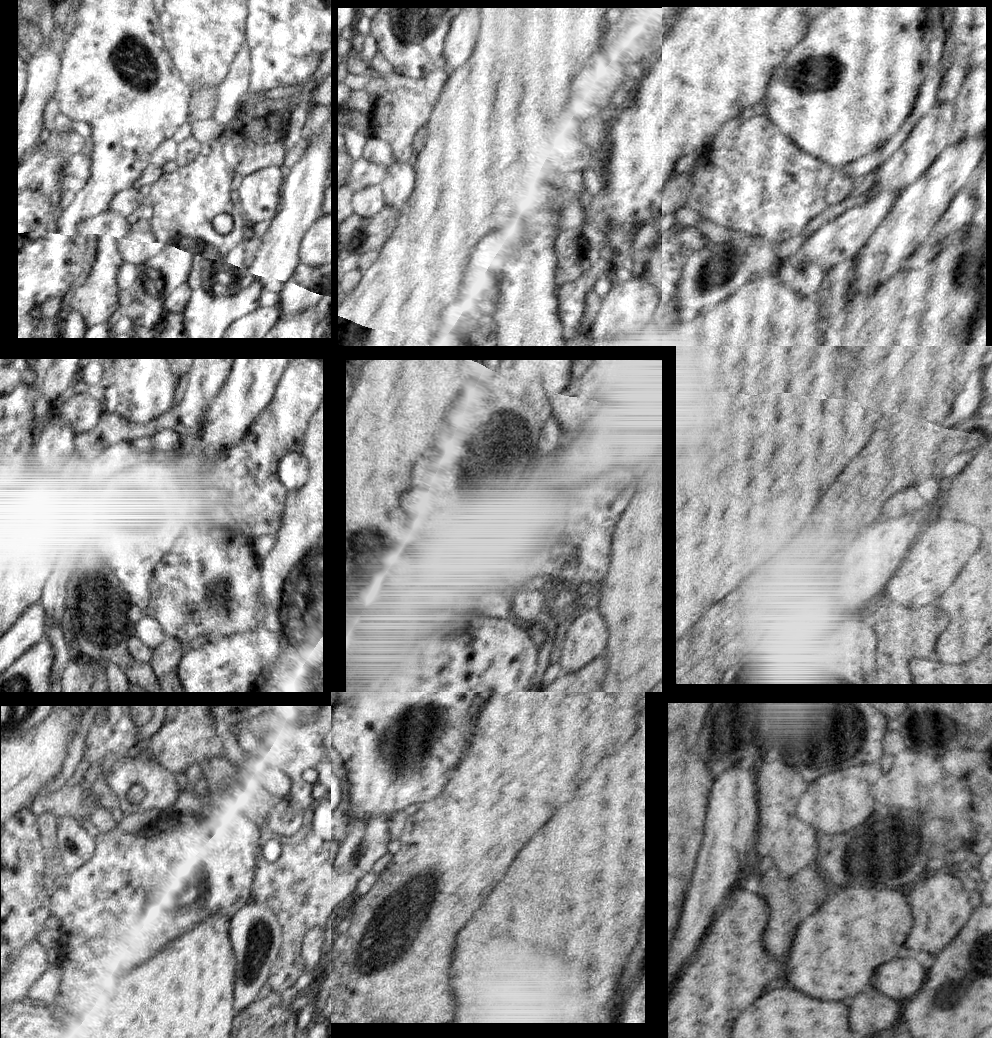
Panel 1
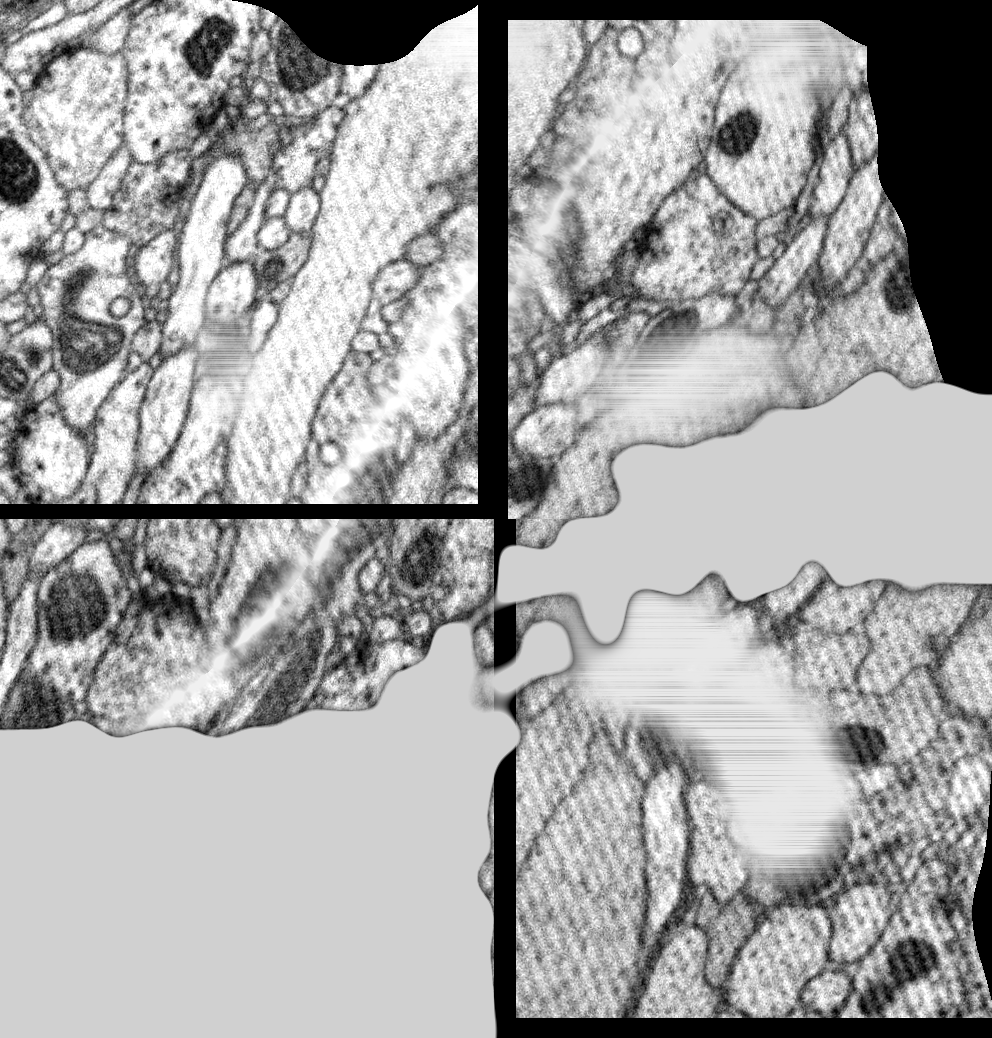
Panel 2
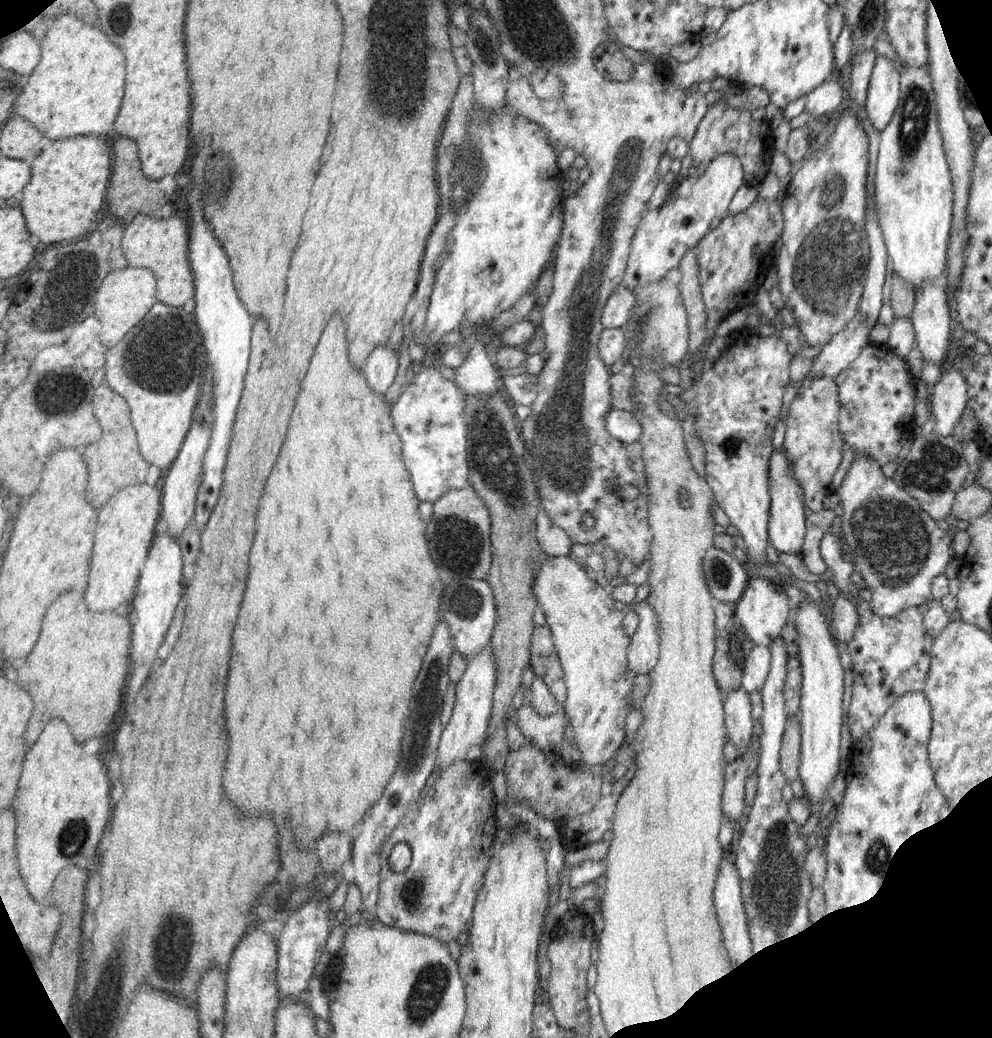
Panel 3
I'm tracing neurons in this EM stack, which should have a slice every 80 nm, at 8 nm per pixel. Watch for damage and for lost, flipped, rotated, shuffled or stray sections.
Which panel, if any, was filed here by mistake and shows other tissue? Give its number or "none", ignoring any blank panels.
none

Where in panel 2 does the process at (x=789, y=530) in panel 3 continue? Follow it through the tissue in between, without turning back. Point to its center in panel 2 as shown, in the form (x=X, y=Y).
(x=163, y=414)

